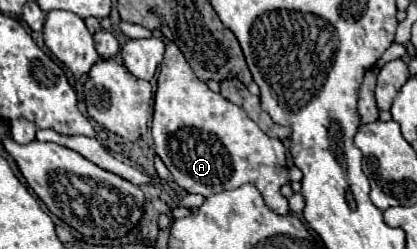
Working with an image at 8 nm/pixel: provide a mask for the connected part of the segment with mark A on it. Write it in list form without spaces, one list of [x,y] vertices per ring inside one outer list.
[[[153,31],[153,35],[163,39],[165,57],[161,61],[161,71],[157,79],[155,113],[153,113],[151,131],[153,131],[155,153],[163,159],[175,183],[183,187],[187,193],[199,193],[203,197],[209,197],[213,193],[221,193],[227,189],[237,189],[245,183],[251,183],[259,189],[267,207],[273,213],[289,215],[291,213],[289,203],[279,191],[289,181],[286,148],[283,147],[283,143],[279,139],[267,137],[259,129],[259,125],[251,117],[247,117],[247,113],[241,107],[227,101],[221,93],[213,93],[203,81],[199,81],[173,39],[167,39],[161,31]]]

